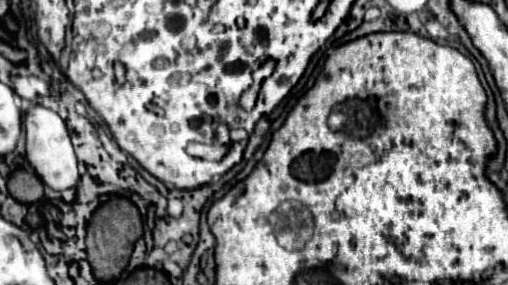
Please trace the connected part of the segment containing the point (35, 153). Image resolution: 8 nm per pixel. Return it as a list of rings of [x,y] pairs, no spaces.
[[[34,105],[28,109],[28,113],[24,117],[24,125],[26,125],[26,159],[34,167],[36,175],[48,187],[58,189],[58,191],[74,187],[80,181],[80,173],[78,173],[74,147],[72,147],[70,133],[66,129],[64,119],[52,109],[46,109],[42,105]]]

